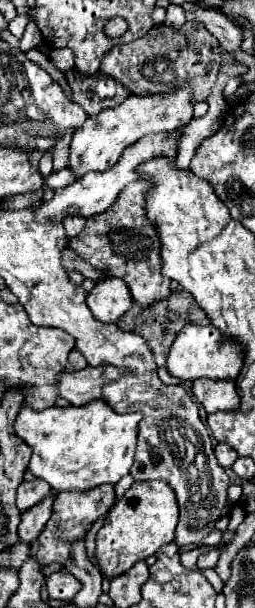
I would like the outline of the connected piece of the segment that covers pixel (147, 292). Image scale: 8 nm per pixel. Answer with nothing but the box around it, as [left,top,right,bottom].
[68,180,170,306]

